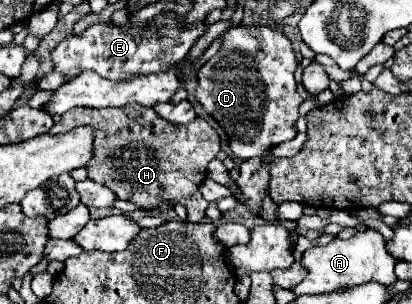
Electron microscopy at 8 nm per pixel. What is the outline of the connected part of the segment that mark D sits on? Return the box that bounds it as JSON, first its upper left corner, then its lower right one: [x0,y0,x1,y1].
[196,25,304,159]

